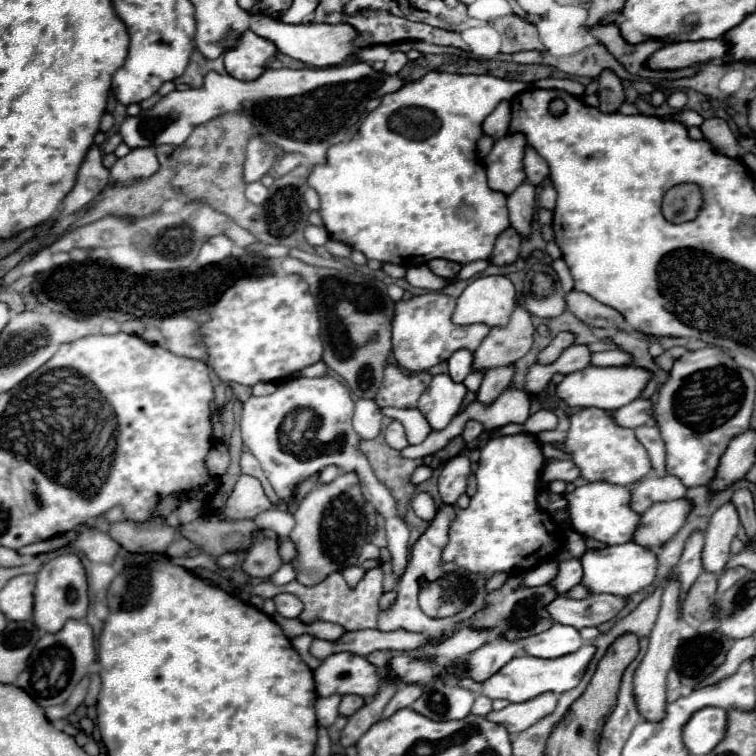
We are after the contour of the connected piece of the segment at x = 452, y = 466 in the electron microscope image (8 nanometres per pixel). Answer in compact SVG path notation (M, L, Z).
M466 449L460 455L448 459L440 471L438 489L440 489L442 501L448 505L454 505L458 501L458 497L462 493L466 493L466 481L468 481L468 475L472 473L470 463L468 463L470 452L470 449Z

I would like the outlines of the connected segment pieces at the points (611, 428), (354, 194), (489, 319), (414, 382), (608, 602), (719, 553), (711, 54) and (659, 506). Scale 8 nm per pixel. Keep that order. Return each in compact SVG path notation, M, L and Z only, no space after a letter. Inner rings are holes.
M586 407L576 411L570 417L570 429L566 433L566 439L558 447L572 457L572 461L580 469L580 475L586 481L608 481L616 485L630 485L644 479L652 469L650 457L644 445L636 439L634 431L628 427L620 427L610 413L598 407Z
M432 71L404 89L390 93L368 113L358 133L328 149L328 163L316 165L308 185L320 195L320 215L330 237L362 251L368 259L404 267L446 259L460 265L488 259L496 237L510 227L506 195L488 187L486 169L476 153L482 123L492 109L532 85L506 81L492 75L452 75Z
M504 275L478 277L468 283L456 299L452 321L456 325L486 323L490 327L504 325L516 307L516 289Z
M388 363L384 369L382 387L376 393L376 401L380 407L398 407L410 409L416 407L420 395L430 385L432 375L428 371L408 373L398 365Z
M610 593L588 595L586 599L570 599L560 595L552 605L548 605L548 613L556 623L572 625L576 629L596 627L614 619L622 607L628 603L628 597L618 597Z
M732 501L724 503L716 509L706 529L704 543L704 569L712 573L720 573L730 557L730 543L740 529L738 511Z
M726 39L670 43L652 55L652 69L682 69L710 59L722 59L728 55L728 49L730 45Z
M686 497L654 503L646 513L642 513L642 523L636 529L634 541L640 541L640 545L648 547L668 543L686 523L686 517L692 509L694 503Z

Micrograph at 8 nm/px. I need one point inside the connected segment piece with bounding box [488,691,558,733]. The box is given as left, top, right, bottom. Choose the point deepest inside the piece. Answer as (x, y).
(516, 717)

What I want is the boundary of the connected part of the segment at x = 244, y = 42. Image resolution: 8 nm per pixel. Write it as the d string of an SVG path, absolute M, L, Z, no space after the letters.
M244 31L236 43L224 51L224 69L228 75L240 81L254 81L278 55L276 45L256 35L254 31Z

